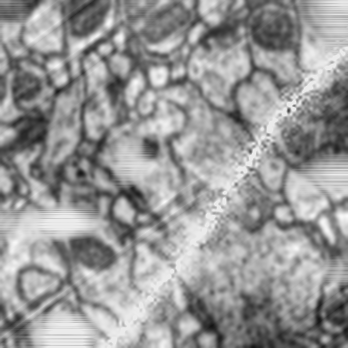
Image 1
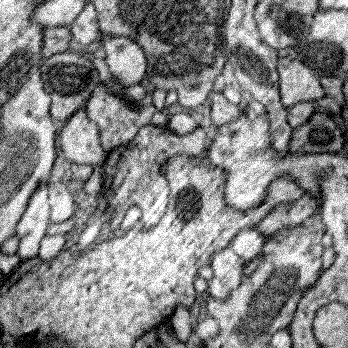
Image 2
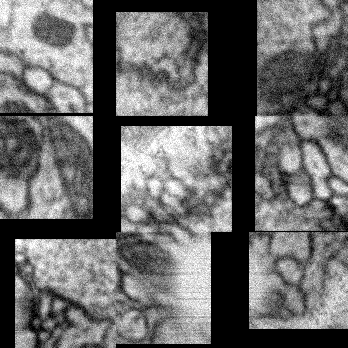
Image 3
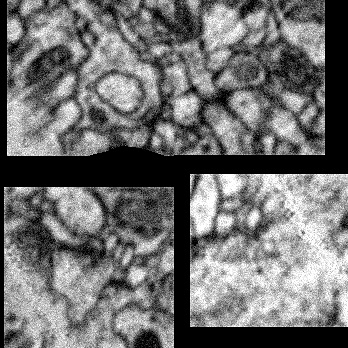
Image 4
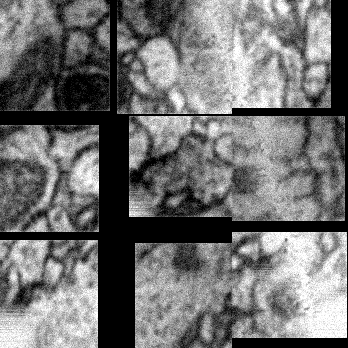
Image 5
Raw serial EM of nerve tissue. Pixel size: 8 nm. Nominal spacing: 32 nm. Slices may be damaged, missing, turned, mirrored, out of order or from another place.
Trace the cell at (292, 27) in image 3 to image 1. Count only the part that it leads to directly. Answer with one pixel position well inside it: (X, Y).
(251, 288)

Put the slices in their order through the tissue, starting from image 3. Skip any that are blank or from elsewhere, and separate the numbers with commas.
3, 2, 4, 5, 1

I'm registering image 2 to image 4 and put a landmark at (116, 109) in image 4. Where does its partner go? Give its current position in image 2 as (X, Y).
(326, 347)

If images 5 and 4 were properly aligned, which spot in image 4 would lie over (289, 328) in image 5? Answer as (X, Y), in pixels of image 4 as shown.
(55, 93)

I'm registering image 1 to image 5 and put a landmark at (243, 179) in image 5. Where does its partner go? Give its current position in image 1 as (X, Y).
(151, 149)

